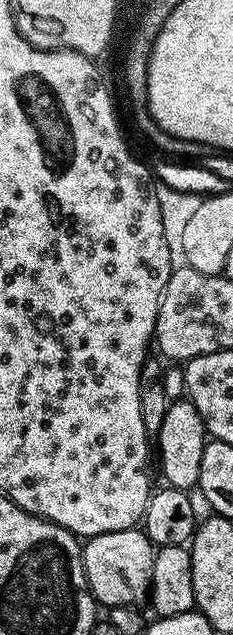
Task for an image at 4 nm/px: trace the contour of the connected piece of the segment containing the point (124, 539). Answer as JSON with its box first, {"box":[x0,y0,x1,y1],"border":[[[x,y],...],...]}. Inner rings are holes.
{"box":[82,526,155,609],"border":[[[138,526],[89,537],[82,544],[82,561],[90,593],[95,601],[99,605],[106,604],[107,609],[145,605],[150,595],[155,551],[154,543]]]}

